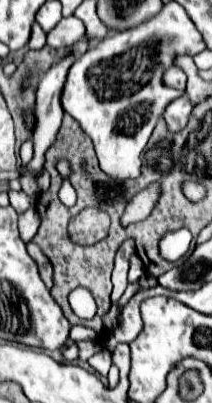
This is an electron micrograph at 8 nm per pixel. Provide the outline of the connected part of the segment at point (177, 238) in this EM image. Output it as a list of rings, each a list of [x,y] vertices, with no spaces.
[[[187,228],[165,234],[165,238],[161,240],[161,256],[169,262],[177,262],[185,256],[189,244],[191,244],[191,232]]]

